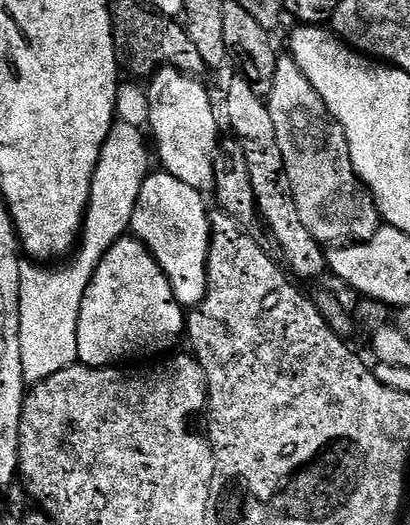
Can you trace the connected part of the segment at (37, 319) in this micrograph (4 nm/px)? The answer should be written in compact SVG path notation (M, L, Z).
M122 120L115 121L108 132L108 140L102 145L98 167L92 176L90 203L86 209L86 219L82 221L82 233L76 250L78 262L72 263L71 266L62 266L59 270L49 270L46 267L49 265L39 264L34 260L23 260L20 264L20 356L24 360L24 376L27 383L48 380L48 376L56 376L56 372L78 362L76 328L84 292L94 278L94 269L100 264L100 260L104 260L108 248L112 248L116 240L127 237L132 224L132 212L136 212L136 200L140 200L140 188L144 188L144 180L152 172L152 150L144 130L143 134L140 127Z

